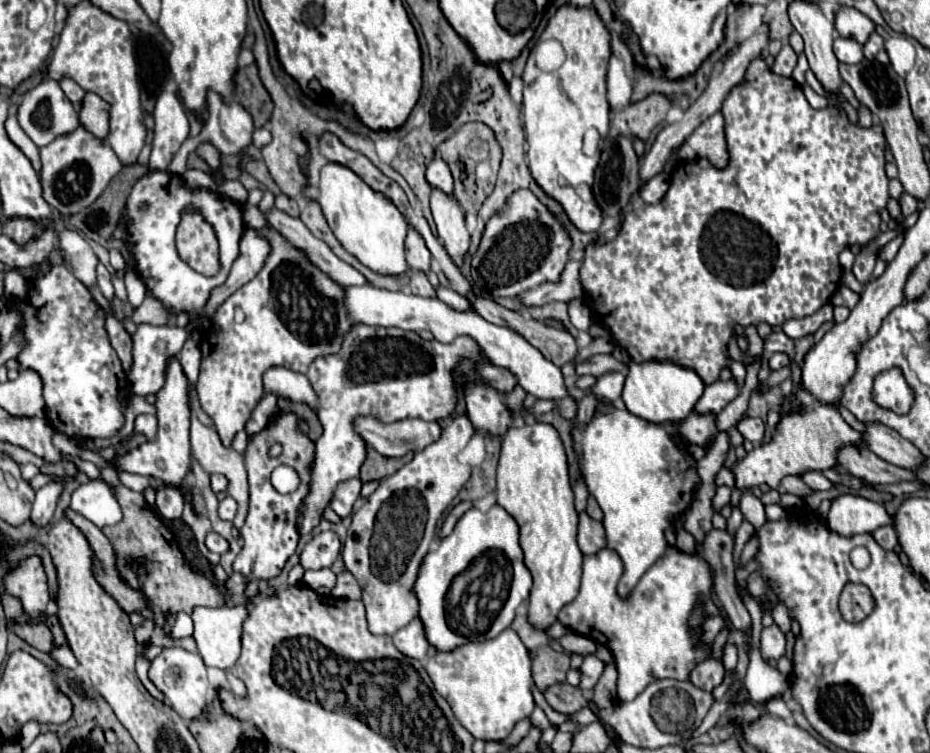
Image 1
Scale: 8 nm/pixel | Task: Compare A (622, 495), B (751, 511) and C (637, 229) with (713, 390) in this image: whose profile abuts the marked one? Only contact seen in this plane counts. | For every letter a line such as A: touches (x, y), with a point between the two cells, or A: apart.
A: touches (704, 413)
B: apart
C: touches (712, 382)

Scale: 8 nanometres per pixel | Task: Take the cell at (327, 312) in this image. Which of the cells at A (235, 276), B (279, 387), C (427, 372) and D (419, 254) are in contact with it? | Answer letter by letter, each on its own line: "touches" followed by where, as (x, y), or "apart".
A: touches (243, 285)
B: touches (278, 366)
C: touches (331, 353)
D: apart

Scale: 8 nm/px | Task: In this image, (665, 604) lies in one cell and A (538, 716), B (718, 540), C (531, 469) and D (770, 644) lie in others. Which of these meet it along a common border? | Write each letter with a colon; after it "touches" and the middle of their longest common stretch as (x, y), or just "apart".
A: apart
B: touches (709, 566)
C: touches (577, 591)
D: apart

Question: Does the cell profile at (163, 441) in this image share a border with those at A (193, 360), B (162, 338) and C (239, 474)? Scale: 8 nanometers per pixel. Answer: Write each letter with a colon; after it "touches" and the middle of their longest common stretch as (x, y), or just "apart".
A: touches (182, 369)
B: touches (164, 373)
C: touches (189, 437)

